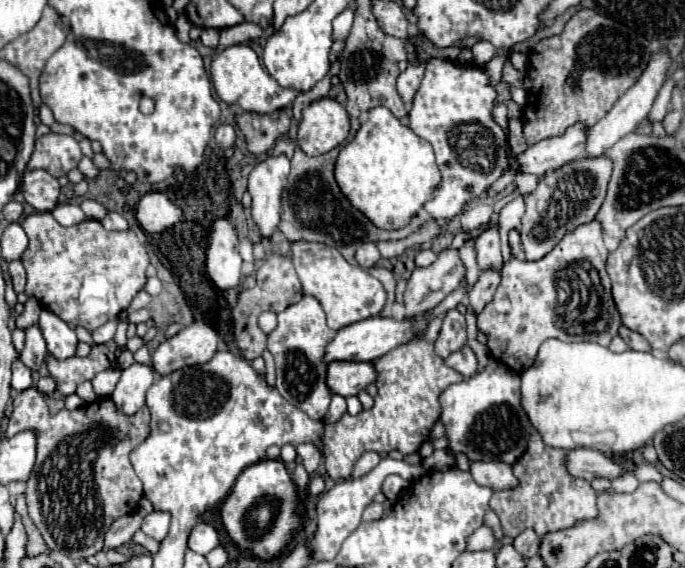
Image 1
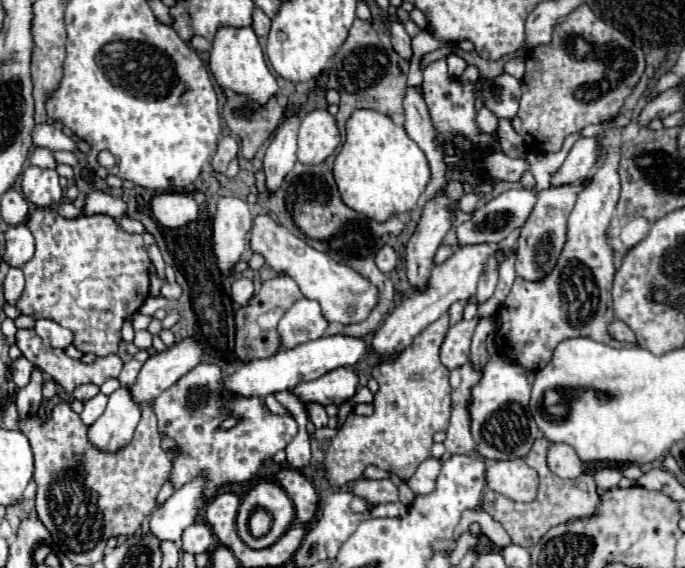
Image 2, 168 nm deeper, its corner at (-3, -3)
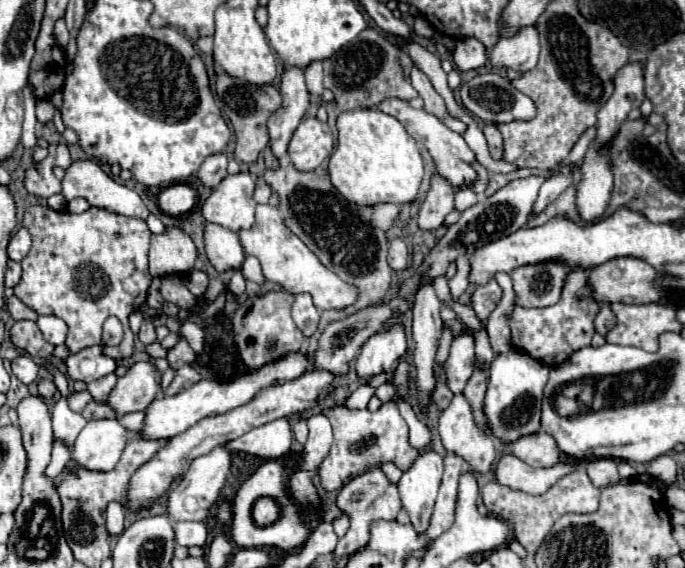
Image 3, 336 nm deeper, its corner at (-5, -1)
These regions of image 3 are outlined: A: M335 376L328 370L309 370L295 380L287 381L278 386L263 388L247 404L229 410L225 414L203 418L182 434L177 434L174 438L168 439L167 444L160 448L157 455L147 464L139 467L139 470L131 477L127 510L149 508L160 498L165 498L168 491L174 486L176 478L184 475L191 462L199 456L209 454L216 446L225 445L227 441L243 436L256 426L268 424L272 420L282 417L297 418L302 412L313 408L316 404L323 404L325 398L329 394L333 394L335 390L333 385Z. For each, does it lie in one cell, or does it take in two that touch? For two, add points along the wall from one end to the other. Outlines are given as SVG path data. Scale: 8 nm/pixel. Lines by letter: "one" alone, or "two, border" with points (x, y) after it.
A: one

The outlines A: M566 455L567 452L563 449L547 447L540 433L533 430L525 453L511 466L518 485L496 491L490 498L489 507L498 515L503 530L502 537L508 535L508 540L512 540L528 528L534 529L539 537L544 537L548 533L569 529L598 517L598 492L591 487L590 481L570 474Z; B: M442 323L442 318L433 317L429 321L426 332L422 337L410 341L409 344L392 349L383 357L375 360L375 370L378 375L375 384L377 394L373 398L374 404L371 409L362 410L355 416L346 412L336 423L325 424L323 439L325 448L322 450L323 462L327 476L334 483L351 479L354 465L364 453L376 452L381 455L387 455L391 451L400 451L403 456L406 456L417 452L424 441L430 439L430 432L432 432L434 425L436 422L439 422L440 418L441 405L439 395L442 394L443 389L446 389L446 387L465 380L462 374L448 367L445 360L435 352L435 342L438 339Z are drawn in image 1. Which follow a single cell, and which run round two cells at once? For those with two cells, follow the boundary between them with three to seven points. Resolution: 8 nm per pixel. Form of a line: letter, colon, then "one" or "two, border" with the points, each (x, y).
A: one
B: one

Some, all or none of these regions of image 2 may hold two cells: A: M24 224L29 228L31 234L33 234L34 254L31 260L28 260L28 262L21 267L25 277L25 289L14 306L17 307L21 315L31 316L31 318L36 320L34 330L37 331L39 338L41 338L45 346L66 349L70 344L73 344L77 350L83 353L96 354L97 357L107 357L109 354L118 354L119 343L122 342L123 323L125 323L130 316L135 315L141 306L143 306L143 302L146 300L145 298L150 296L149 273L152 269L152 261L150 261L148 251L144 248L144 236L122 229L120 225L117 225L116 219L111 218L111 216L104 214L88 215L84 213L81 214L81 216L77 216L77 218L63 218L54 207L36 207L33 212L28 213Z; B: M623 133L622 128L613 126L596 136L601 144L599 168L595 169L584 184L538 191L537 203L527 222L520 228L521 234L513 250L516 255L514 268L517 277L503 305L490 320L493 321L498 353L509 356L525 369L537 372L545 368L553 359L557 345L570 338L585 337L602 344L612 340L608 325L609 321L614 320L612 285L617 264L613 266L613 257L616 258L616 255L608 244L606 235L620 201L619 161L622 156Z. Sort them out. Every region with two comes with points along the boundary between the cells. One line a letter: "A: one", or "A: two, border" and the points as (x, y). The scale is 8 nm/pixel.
A: two, border (36, 321), (39, 318), (52, 319), (63, 325), (72, 333), (72, 343)
B: two, border (583, 184), (568, 213), (565, 241), (555, 266), (538, 282), (517, 277)

